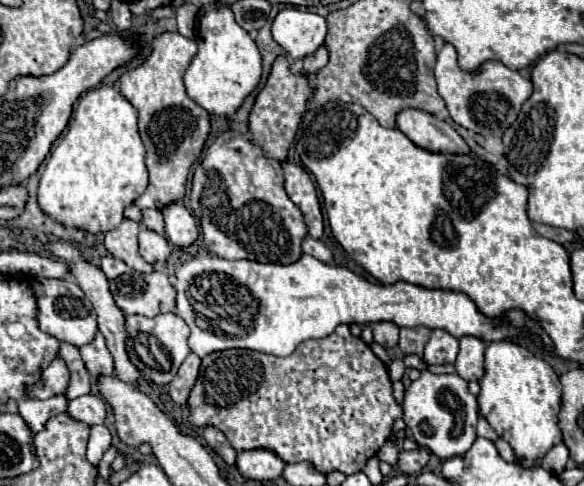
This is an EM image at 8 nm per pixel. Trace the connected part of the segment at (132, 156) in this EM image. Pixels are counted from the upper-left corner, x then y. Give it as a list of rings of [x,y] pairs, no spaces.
[[[100,85],[84,93],[66,131],[56,139],[46,169],[40,177],[38,203],[48,217],[56,219],[66,227],[80,227],[92,233],[106,233],[122,223],[124,207],[134,203],[134,199],[142,195],[148,185],[148,171],[144,165],[146,151],[138,135],[136,119],[138,111],[128,99],[122,97],[122,93],[116,87]]]

